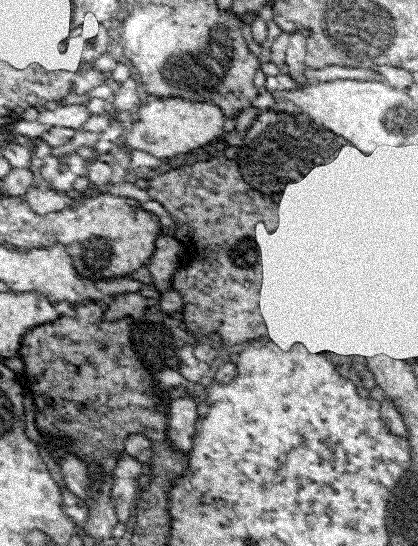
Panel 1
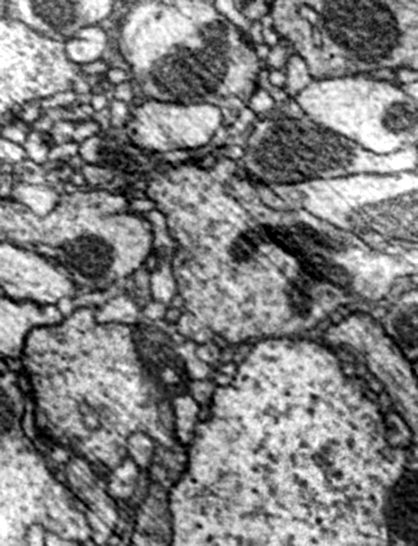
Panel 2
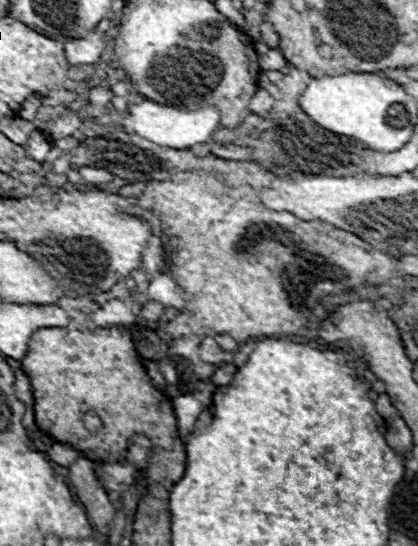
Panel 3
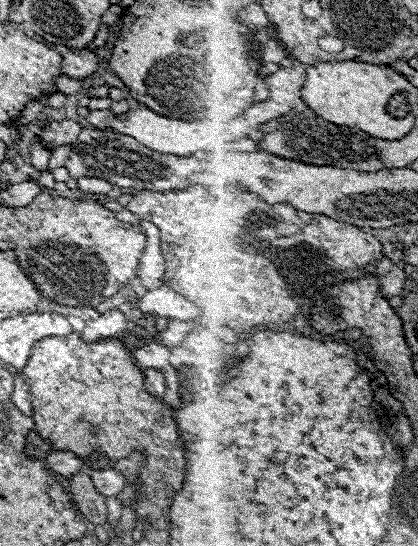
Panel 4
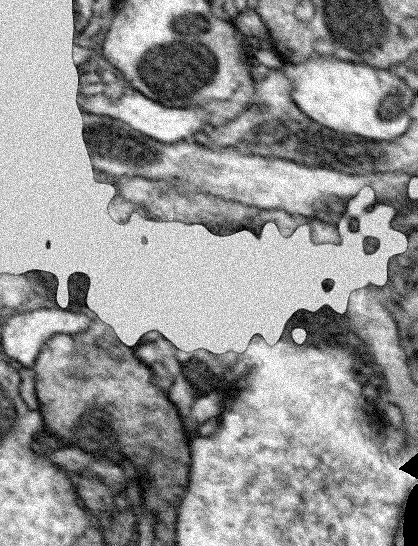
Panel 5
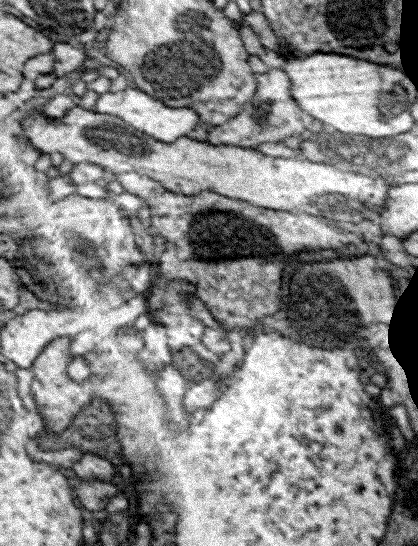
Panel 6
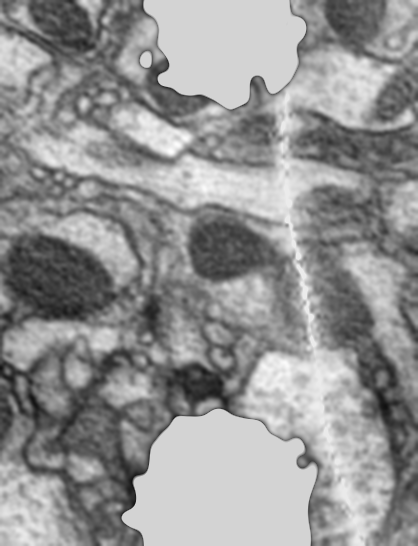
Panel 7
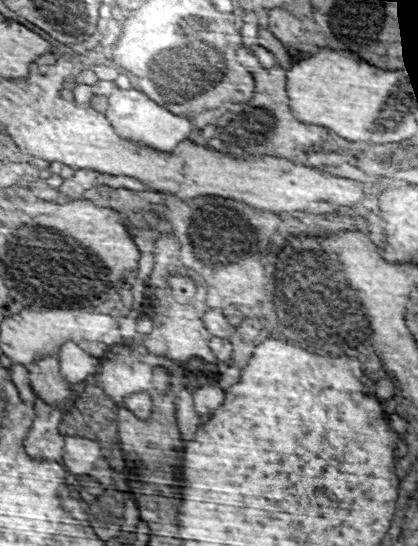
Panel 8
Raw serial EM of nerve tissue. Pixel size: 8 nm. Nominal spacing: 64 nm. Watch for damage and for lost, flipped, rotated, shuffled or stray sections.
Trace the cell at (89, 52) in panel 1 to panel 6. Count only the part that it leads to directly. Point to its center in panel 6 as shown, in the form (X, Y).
(67, 58)

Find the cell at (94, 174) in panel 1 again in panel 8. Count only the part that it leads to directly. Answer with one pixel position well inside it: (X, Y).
(74, 187)

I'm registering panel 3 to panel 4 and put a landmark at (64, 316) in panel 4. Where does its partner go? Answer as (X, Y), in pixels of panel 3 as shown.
(65, 308)

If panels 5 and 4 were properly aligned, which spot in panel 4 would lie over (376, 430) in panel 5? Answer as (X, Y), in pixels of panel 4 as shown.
(385, 425)

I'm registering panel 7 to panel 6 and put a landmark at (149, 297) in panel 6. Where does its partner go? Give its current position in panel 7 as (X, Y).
(153, 313)

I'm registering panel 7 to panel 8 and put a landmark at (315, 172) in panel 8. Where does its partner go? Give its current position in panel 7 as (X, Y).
(313, 162)

